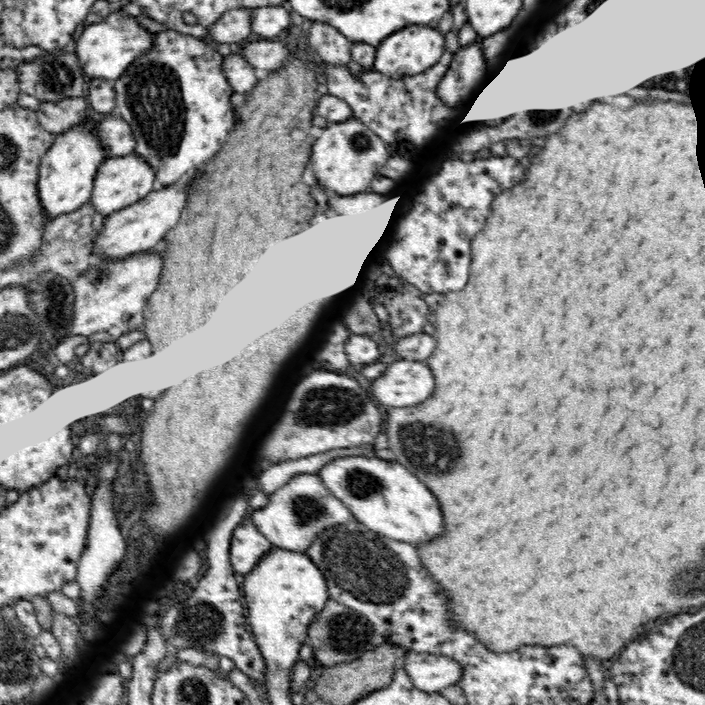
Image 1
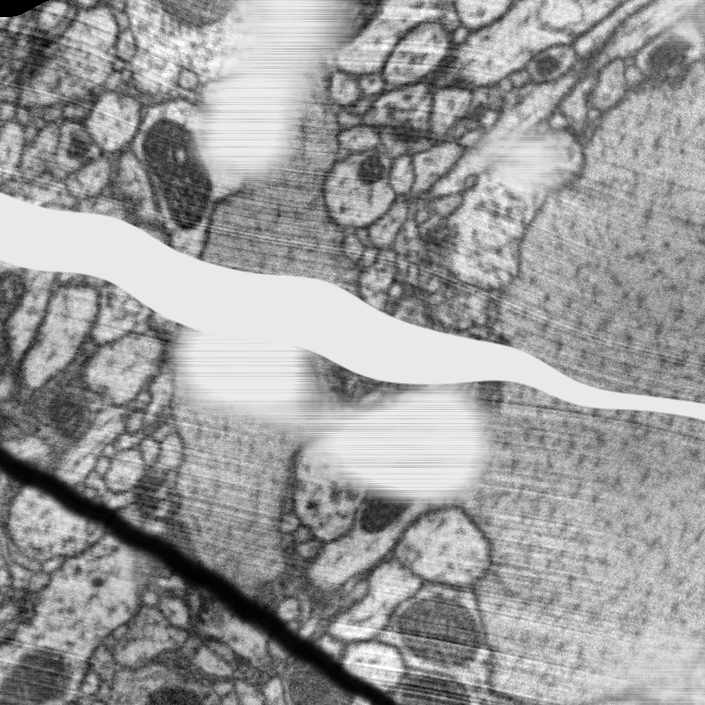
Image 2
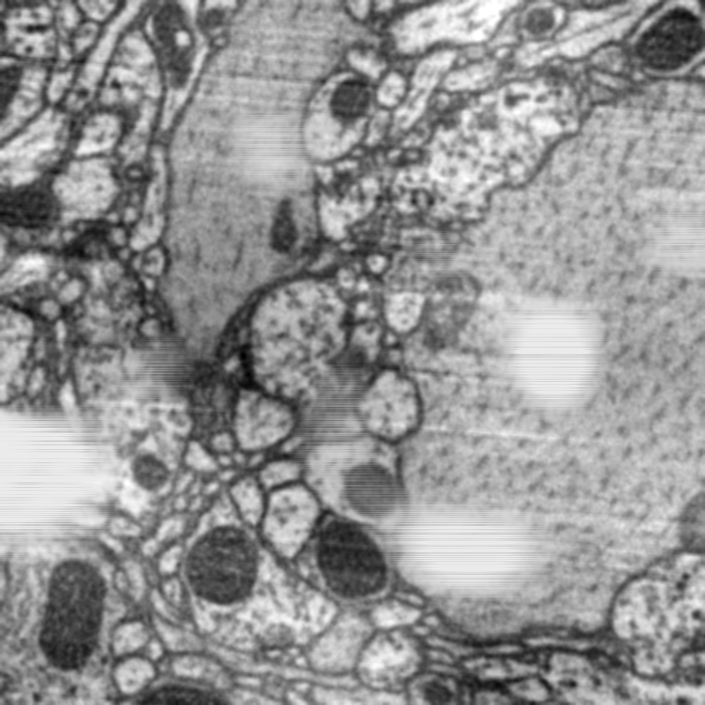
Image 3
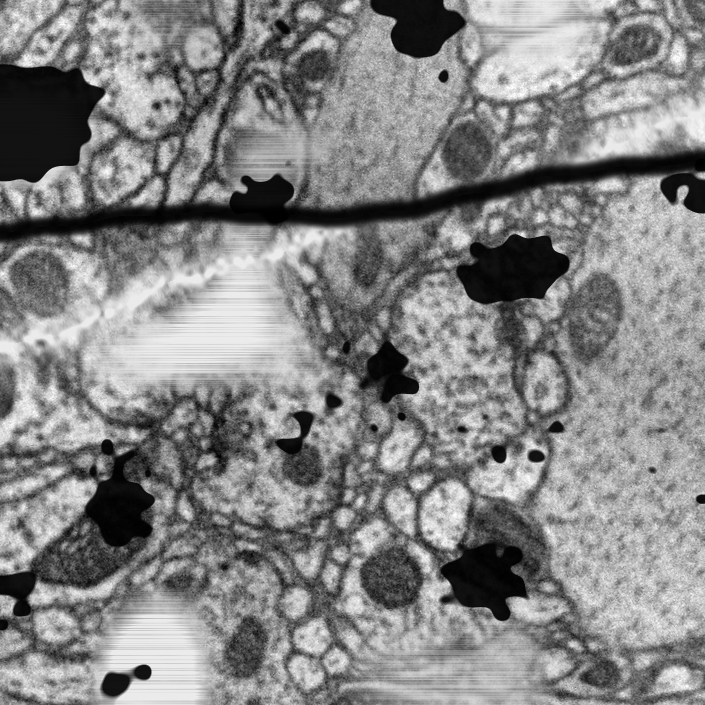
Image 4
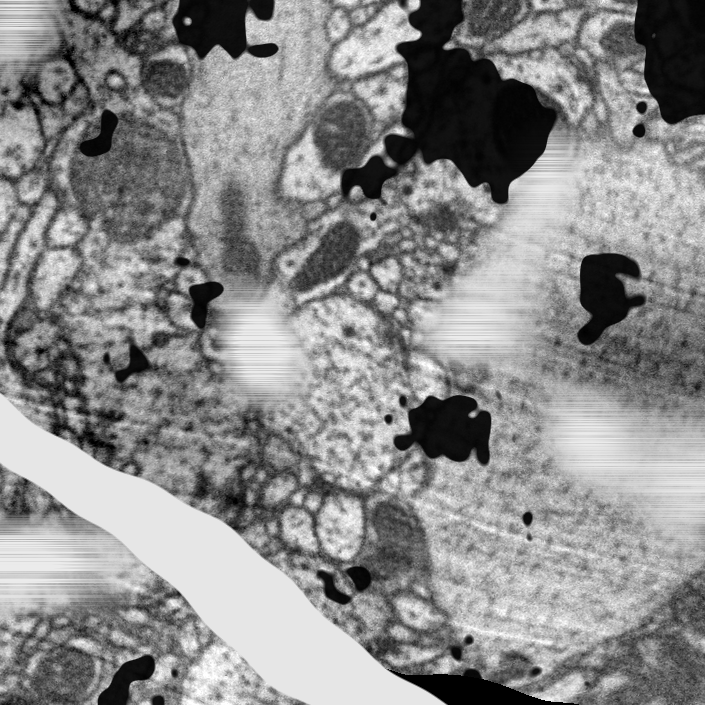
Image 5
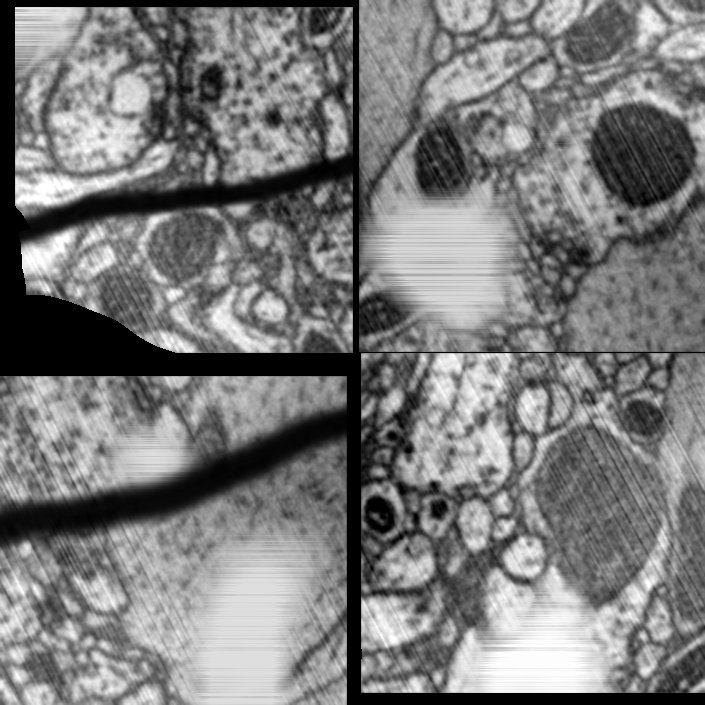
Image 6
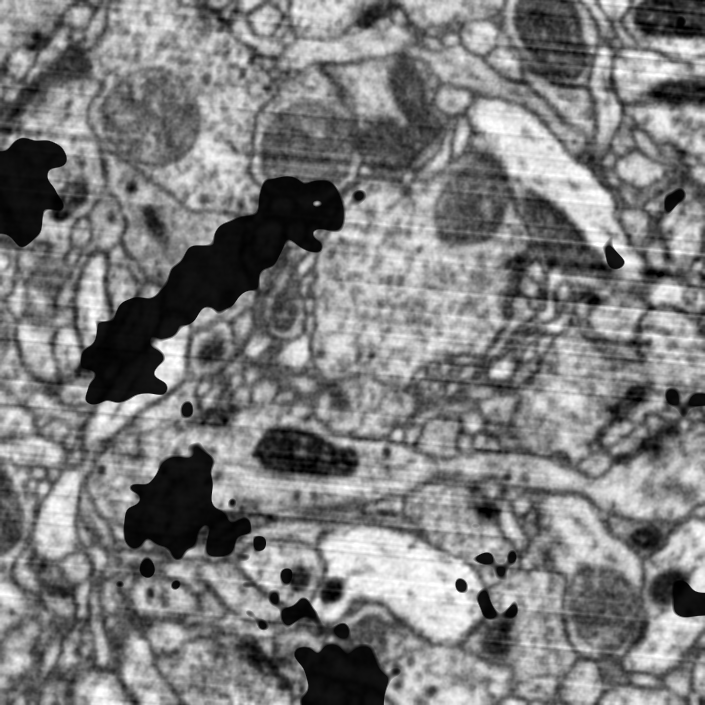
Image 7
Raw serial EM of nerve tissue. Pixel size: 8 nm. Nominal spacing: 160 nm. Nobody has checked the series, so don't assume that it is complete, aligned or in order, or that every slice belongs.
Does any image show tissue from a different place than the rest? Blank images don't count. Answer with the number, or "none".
7

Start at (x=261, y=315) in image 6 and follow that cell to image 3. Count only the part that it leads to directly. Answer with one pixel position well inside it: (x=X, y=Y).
(x=133, y=674)

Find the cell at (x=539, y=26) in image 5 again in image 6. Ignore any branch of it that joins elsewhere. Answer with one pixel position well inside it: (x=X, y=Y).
(x=693, y=43)

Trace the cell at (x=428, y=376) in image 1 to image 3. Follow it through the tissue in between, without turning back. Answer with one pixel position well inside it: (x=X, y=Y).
(x=402, y=312)

